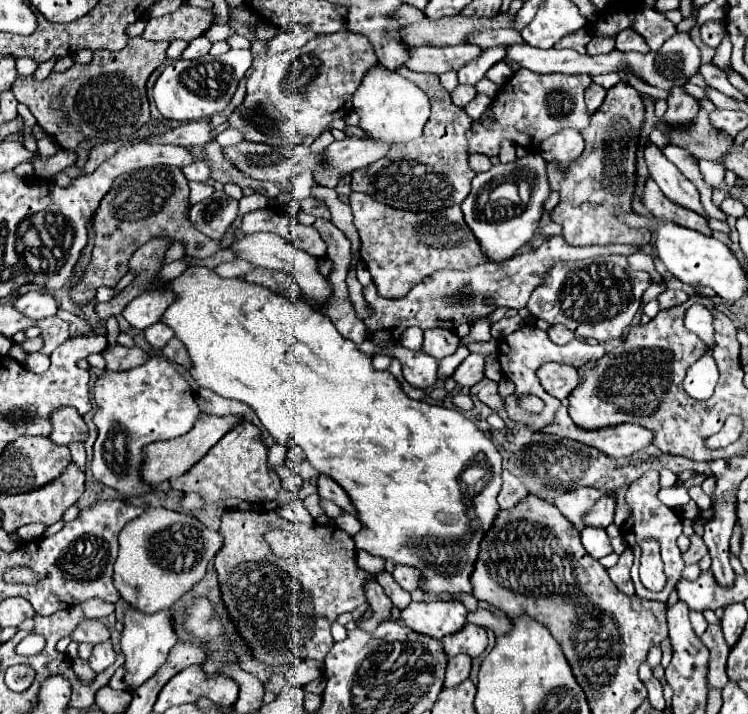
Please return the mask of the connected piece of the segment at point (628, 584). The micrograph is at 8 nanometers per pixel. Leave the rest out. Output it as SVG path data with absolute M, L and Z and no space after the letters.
M627 547L625 553L619 557L619 563L609 569L609 577L613 579L613 583L615 583L625 595L633 595L633 593L635 593L633 581L631 581L631 577L629 577L631 565L633 565L633 551Z

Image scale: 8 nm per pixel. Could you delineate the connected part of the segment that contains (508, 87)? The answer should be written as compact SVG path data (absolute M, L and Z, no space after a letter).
M519 69L497 91L489 107L489 117L493 119L491 129L485 129L481 125L481 119L473 121L475 135L469 141L471 153L483 153L487 157L495 157L501 149L503 139L531 153L537 153L545 139L563 129L575 129L575 131L587 129L589 111L583 103L583 93L589 85L591 85L589 75L561 75L561 73L539 75L527 69Z

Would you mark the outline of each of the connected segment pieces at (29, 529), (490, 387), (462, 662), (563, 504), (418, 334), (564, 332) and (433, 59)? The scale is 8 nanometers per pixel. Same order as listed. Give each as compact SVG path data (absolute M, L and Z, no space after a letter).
M33 523L33 525L25 525L17 531L17 535L23 539L23 541L35 541L39 539L43 533L47 531L47 525L43 523Z
M489 379L479 381L479 385L473 385L473 387L471 387L471 395L479 397L487 407L491 407L491 409L495 409L495 411L505 409L505 401L503 401L503 397L497 393L497 383L493 383L493 381L489 381Z
M467 655L451 657L447 663L447 675L445 675L445 687L455 687L463 683L469 677L471 671L471 659Z
M579 487L575 491L555 497L555 507L581 531L583 529L583 523L581 523L583 513L587 513L587 509L591 509L603 495L611 495L611 491Z
M409 327L401 335L401 341L399 343L403 347L407 347L407 349L421 349L421 345L423 345L423 331L419 327Z
M553 325L553 327L549 327L547 333L549 333L551 341L553 343L559 343L559 345L565 345L565 343L569 343L575 337L565 325Z
M455 45L455 47L411 47L411 57L405 61L405 67L411 71L423 71L423 73L445 73L445 71L459 71L467 61L475 59L481 53L477 45Z

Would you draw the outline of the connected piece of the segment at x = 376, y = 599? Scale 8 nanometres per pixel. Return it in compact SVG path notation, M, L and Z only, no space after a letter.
M369 581L365 585L367 589L367 603L371 607L371 617L369 619L359 619L357 625L365 631L373 631L377 625L381 625L383 621L387 621L391 617L391 599L385 595L385 591L381 589L381 585L377 581Z

